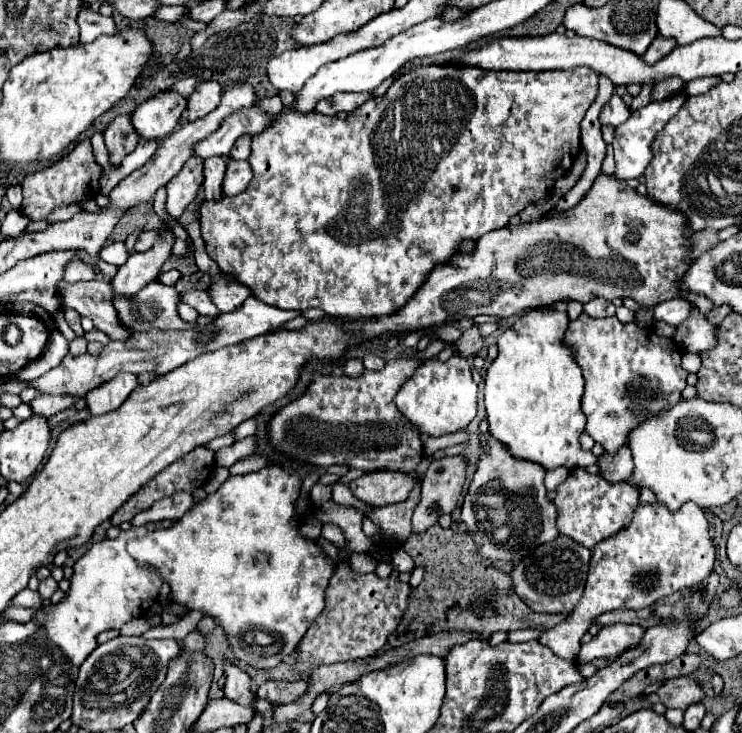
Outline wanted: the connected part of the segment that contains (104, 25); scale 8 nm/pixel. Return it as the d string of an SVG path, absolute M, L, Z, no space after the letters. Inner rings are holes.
M91 7L79 9L77 15L77 25L81 29L81 41L89 43L99 35L115 35L115 23L111 17L103 17L99 11L93 11Z

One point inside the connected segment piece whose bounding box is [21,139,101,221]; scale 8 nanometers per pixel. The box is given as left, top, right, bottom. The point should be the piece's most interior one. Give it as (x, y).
(75, 177)

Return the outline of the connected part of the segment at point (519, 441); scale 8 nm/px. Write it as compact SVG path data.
M561 311L525 313L499 337L499 355L485 377L491 437L503 443L511 457L539 463L545 471L557 467L573 471L597 463L597 457L579 445L579 435L585 431L585 415L581 411L583 375L573 363L573 351L561 343L567 325L567 313Z

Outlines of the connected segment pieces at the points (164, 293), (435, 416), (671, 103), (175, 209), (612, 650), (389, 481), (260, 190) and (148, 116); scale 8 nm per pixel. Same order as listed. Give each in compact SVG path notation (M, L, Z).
M151 281L149 285L145 285L137 295L133 297L121 297L121 295L115 295L113 297L113 307L117 311L117 317L119 321L123 323L123 327L127 327L129 331L137 331L137 333L147 333L147 331L169 331L169 329L191 329L191 327L197 327L197 325L209 325L213 323L219 315L215 317L203 317L199 315L197 323L191 325L191 323L185 323L179 315L177 315L177 301L179 301L179 293L175 291L175 287L167 287L163 285L161 281Z
M453 355L449 361L429 359L425 361L401 387L401 391L395 397L395 405L399 413L419 429L421 435L429 437L441 437L447 433L455 433L465 429L475 413L477 413L477 383L471 377L471 365L467 359L461 359L459 355Z
M675 93L669 99L663 101L653 101L643 109L637 109L631 113L631 117L621 123L619 127L615 127L615 141L613 141L613 149L615 149L615 163L617 163L617 171L615 177L619 179L637 179L643 175L645 167L649 165L651 159L651 151L649 151L649 143L653 143L653 137L657 135L657 131L661 131L667 121L679 111L681 103L685 101L685 93Z
M189 159L185 167L167 183L165 209L171 219L179 219L189 203L195 201L203 183L203 159Z
M615 623L603 627L589 643L581 645L579 653L579 663L591 663L593 659L615 659L625 651L625 647L633 647L637 639L641 639L641 627L637 625L625 625L625 623Z
M375 471L349 483L353 495L371 507L401 503L421 479L401 471Z
M433 63L433 65L427 65L427 67L417 67L417 69L413 69L413 71L405 73L405 75L401 75L401 77L397 77L397 79L393 81L393 85L389 87L389 91L387 91L383 97L365 101L361 107L357 107L355 111L351 111L345 121L341 121L341 119L337 119L337 117L321 115L321 113L317 113L317 111L313 111L313 113L309 113L309 115L297 115L295 111L289 111L289 113L285 111L285 113L281 113L281 115L275 119L273 127L269 127L269 129L263 131L261 135L253 137L251 157L247 159L249 165L251 165L251 169L253 169L253 179L251 179L249 187L247 187L243 193L235 195L235 197L223 197L223 199L219 199L219 201L205 201L205 203L201 205L201 237L203 237L203 241L205 241L207 253L209 253L209 257L219 265L219 269L221 269L223 273L233 275L239 283L243 283L245 287L251 289L251 295L253 295L253 297L257 297L257 299L261 299L261 301L273 305L273 307L293 309L293 311L299 311L299 309L303 311L303 309L309 309L309 307L319 307L319 309L323 309L329 317L341 317L341 319L345 319L345 317L347 317L347 319L359 319L359 317L391 315L391 313L395 313L403 303L407 303L407 301L415 295L415 291L421 287L421 283L425 283L425 279L427 279L427 275L429 275L429 269L433 269L437 263L445 263L445 259L449 259L449 255L453 255L453 251L459 249L459 243L461 243L463 239L475 241L475 239L479 239L481 235L485 235L485 233L489 233L489 231L493 231L493 229L505 227L511 217L519 215L519 213L525 209L527 203L539 201L539 199L543 199L543 197L547 197L547 195L551 193L555 181L557 181L559 177L563 177L565 171L571 169L571 165L573 165L573 161L575 161L575 157L577 157L577 153L579 153L579 145L581 145L581 141L579 141L579 123L581 123L585 111L589 109L589 103L593 103L595 95L597 95L597 73L595 73L593 69L589 69L589 67L575 67L573 71L525 71L525 73L523 73L523 71L457 71L457 67Z
M161 91L155 97L143 101L133 113L131 123L141 139L163 139L171 135L185 111L187 101L171 91Z

